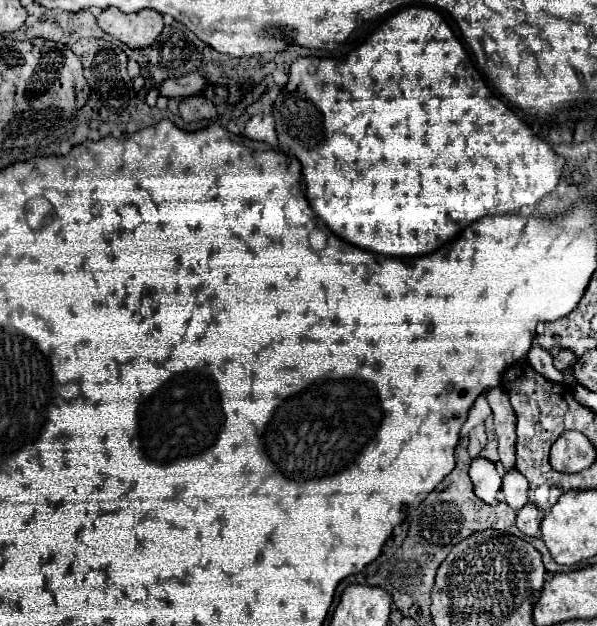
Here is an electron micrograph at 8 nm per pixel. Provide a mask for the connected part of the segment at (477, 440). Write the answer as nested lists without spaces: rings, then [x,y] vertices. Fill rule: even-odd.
[[[479,424],[479,426],[475,426],[475,428],[469,432],[469,446],[467,446],[469,456],[471,456],[471,458],[477,458],[479,452],[481,452],[481,448],[485,446],[485,442],[487,442],[485,426]]]

